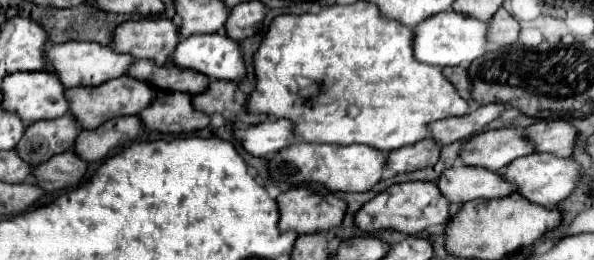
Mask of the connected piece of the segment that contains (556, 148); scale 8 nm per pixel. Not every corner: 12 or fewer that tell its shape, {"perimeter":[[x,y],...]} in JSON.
{"perimeter":[[537,121],[523,137],[537,153],[571,157],[577,129]]}

